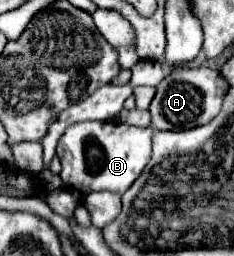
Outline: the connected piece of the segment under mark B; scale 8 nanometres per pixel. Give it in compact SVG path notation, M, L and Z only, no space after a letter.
M87 120L71 124L57 144L63 190L69 190L79 198L95 190L111 190L123 194L151 160L151 136L153 128L127 126L119 122Z

